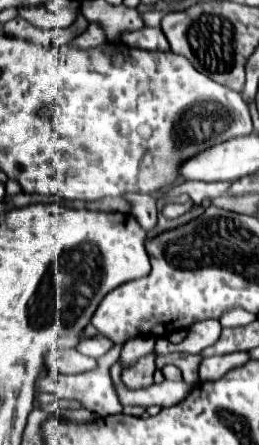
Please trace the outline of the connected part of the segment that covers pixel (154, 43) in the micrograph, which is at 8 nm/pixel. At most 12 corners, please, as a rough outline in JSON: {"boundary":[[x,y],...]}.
{"boundary":[[160,27],[122,35],[122,43],[146,51],[168,51]]}

